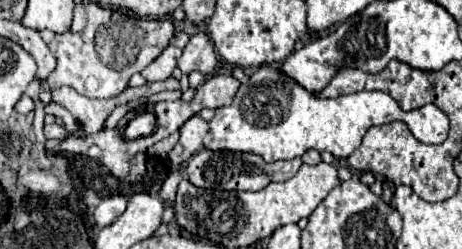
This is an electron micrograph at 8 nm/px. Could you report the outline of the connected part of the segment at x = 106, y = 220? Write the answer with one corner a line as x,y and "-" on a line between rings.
119,193
103,198
100,206
94,210
96,224
100,228
108,226
110,222
117,220
118,214
122,214
124,210
126,210
126,197
123,194

